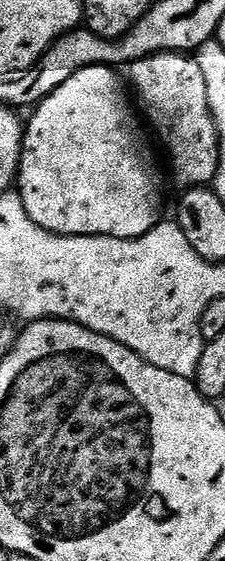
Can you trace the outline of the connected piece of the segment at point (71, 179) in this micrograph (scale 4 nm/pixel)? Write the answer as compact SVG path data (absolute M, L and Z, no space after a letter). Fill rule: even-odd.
M109 66L82 67L37 103L30 122L28 118L25 123L16 193L24 200L28 216L48 232L139 238L163 221L162 174L158 171L158 158L142 131L143 119L134 115L135 103L128 93L127 83L123 75L121 78L118 74L121 73Z

